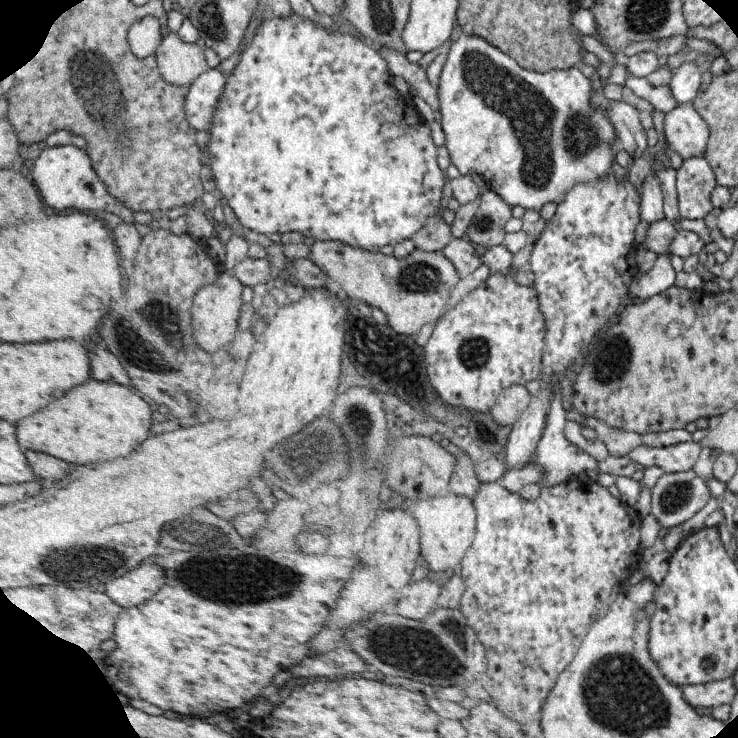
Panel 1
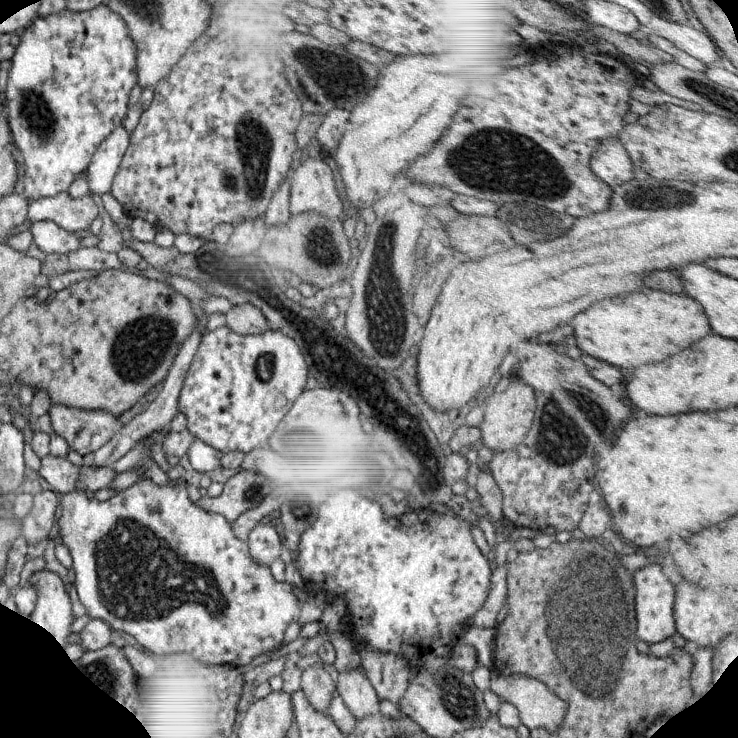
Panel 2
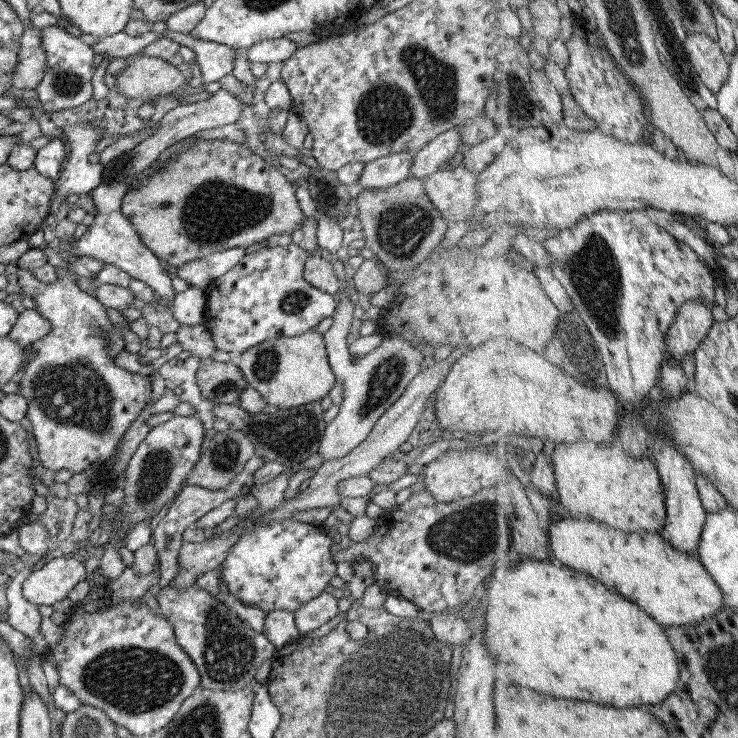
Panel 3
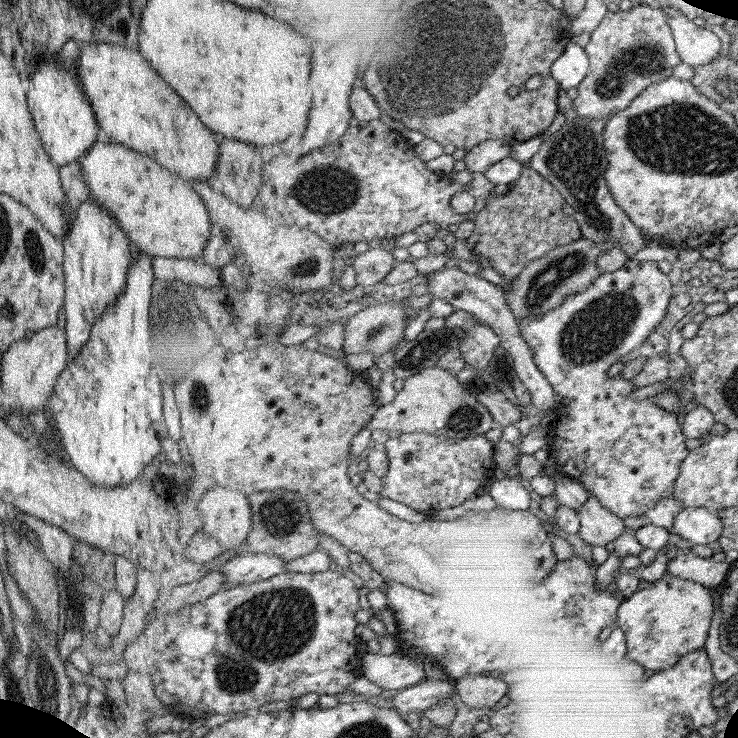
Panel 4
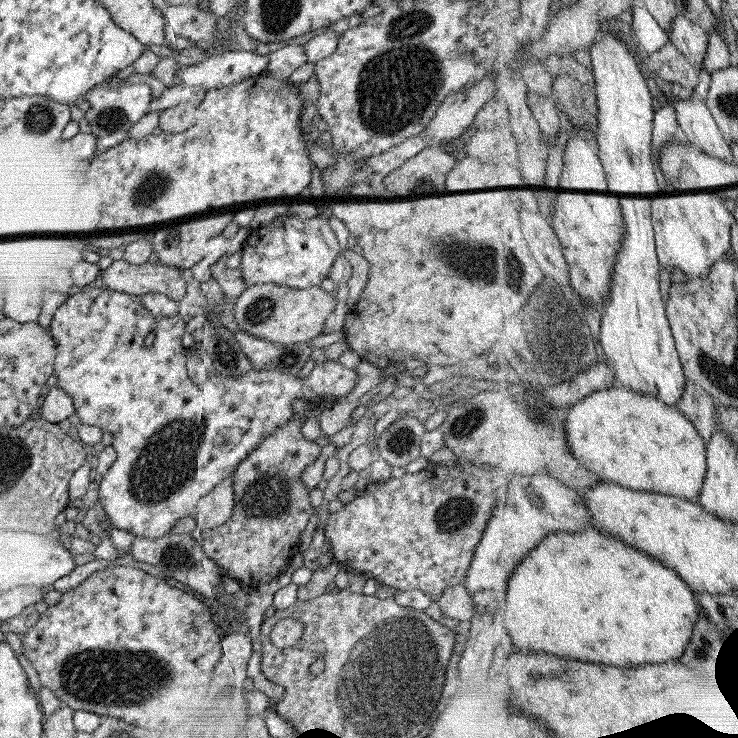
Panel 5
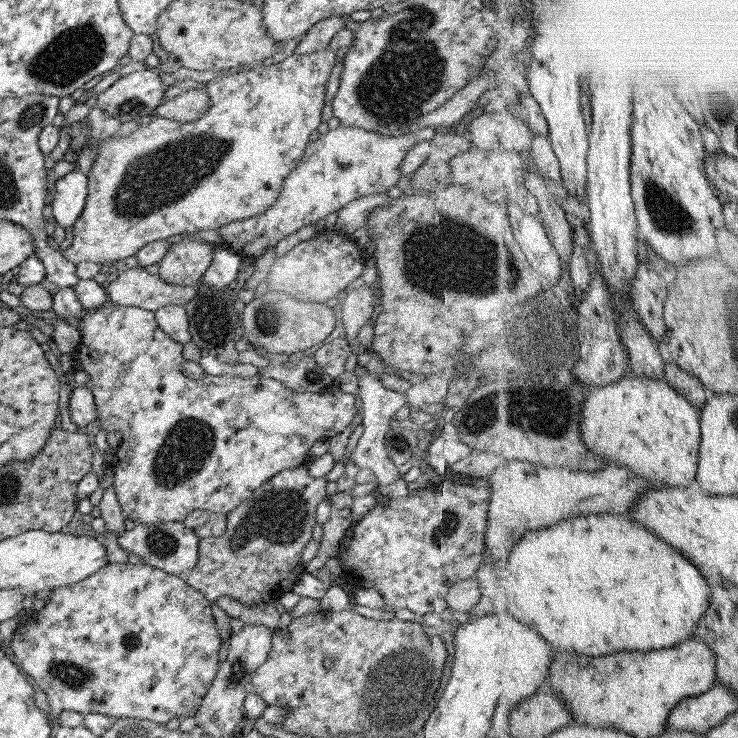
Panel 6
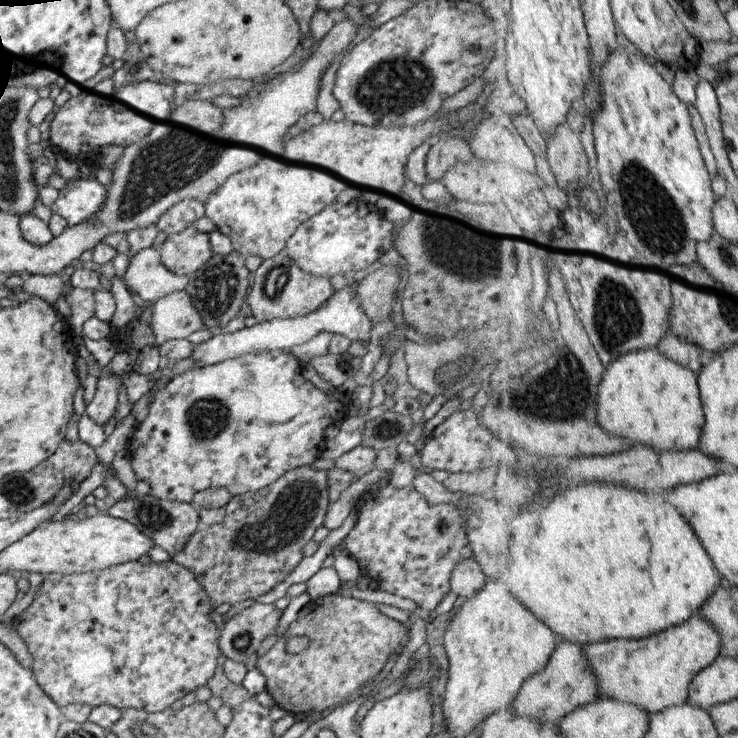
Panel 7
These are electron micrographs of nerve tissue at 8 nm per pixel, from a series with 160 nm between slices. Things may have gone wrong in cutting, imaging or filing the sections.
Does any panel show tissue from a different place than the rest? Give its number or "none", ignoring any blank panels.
none

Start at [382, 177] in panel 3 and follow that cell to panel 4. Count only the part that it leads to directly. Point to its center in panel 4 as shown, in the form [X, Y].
[249, 568]

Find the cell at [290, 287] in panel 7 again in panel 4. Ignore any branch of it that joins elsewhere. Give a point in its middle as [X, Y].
[433, 401]

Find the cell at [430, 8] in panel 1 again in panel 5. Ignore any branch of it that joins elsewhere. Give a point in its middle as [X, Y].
[9, 603]

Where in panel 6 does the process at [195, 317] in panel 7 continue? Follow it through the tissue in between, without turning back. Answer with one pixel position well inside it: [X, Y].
[173, 321]

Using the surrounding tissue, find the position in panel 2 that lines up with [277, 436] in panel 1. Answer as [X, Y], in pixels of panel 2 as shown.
[467, 311]

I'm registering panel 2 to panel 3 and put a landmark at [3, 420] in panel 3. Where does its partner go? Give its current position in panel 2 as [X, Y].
[115, 638]

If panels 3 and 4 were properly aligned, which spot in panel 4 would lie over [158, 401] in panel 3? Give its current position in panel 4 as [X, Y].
[581, 396]

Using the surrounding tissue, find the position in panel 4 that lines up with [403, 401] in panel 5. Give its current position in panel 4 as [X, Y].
[348, 315]

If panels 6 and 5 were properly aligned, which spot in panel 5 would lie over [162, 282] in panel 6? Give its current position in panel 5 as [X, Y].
[162, 268]

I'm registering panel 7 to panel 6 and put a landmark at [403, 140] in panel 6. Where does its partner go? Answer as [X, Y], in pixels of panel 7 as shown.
[400, 144]

